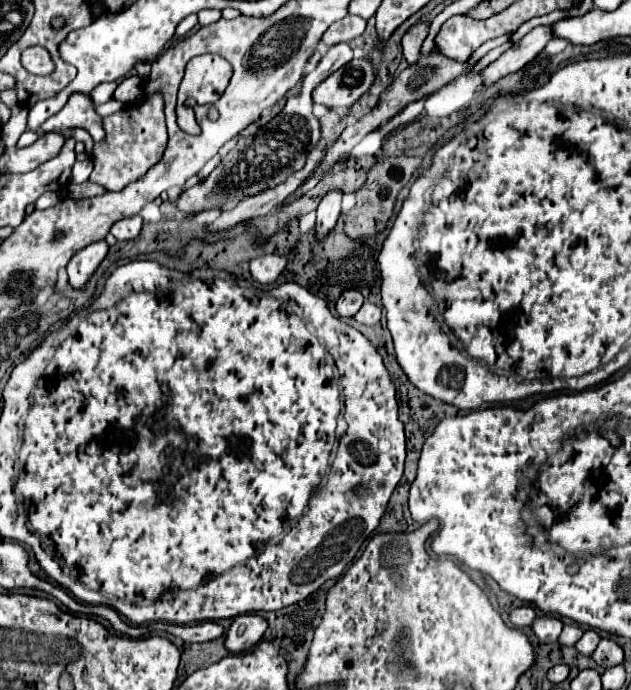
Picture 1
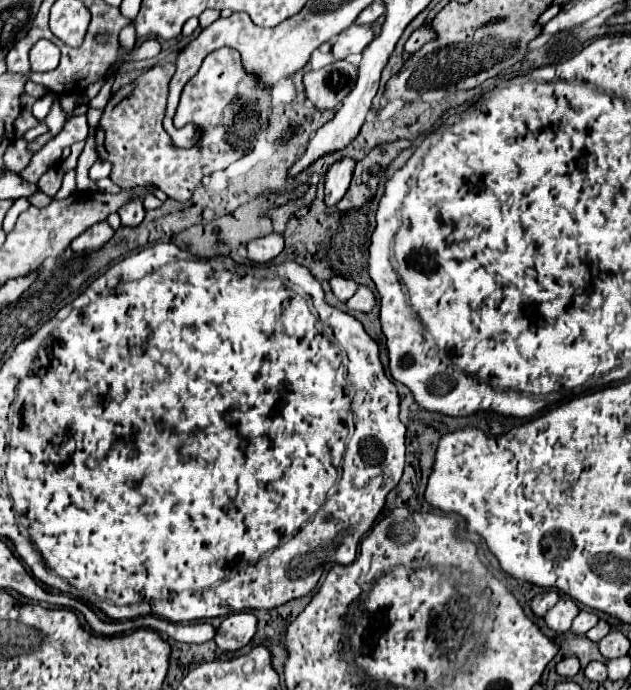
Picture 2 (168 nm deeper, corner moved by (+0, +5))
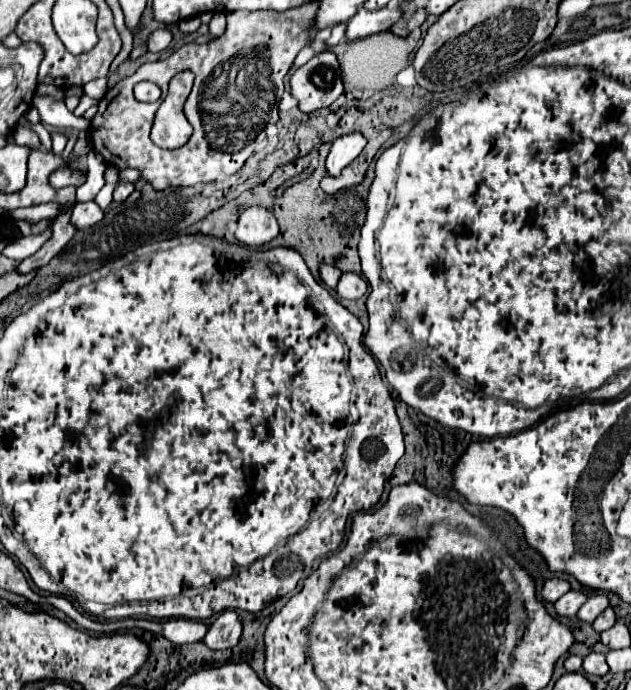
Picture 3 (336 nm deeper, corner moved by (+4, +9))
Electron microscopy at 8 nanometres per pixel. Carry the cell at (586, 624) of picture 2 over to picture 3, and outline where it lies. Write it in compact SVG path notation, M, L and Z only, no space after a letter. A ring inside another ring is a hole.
M595 594L595 596L589 596L589 600L579 608L577 612L577 618L583 620L583 622L593 622L605 608L609 606L609 600L605 594Z

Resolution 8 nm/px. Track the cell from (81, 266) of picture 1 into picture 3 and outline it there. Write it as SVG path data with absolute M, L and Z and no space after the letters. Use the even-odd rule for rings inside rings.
M83 202L83 204L73 206L71 222L73 222L73 226L77 226L77 230L85 230L85 228L101 222L103 216L105 214L101 212L101 208L95 202Z

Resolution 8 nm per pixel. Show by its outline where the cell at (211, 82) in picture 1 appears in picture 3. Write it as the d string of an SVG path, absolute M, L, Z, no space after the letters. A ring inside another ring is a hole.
M317 2L303 4L299 8L287 10L287 12L271 12L271 10L237 10L227 14L227 30L221 38L215 38L207 44L185 44L177 52L173 52L165 60L157 62L145 62L147 64L147 80L155 82L161 88L161 97L153 104L137 102L133 96L133 86L141 80L145 80L145 64L139 66L139 70L129 76L119 80L107 94L99 100L99 110L91 120L91 144L95 152L99 152L107 164L121 168L137 168L141 172L141 178L147 180L155 190L165 190L165 188L185 188L193 186L197 182L215 182L223 180L231 174L235 174L245 160L255 152L255 140L259 132L267 128L267 122L271 120L273 108L279 104L279 98L283 94L283 78L297 56L297 52L309 44L315 36L313 30L307 30L307 26L313 22L317 12ZM193 68L195 74L195 84L193 84L189 98L185 102L185 116L193 127L193 136L189 142L177 150L163 150L153 144L151 140L151 126L153 126L153 116L163 102L167 92L169 80L181 72Z

